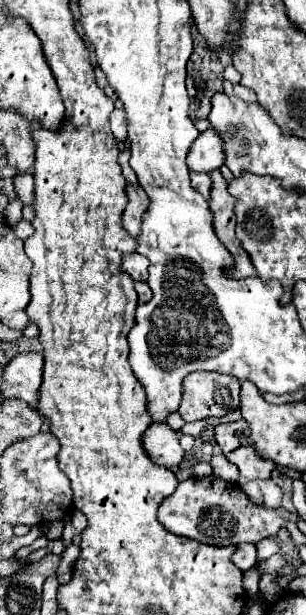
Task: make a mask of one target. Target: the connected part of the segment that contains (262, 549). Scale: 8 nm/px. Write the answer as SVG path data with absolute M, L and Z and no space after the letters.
M265 538L257 543L259 547L259 559L268 559L272 555L281 551L281 545L277 539Z

